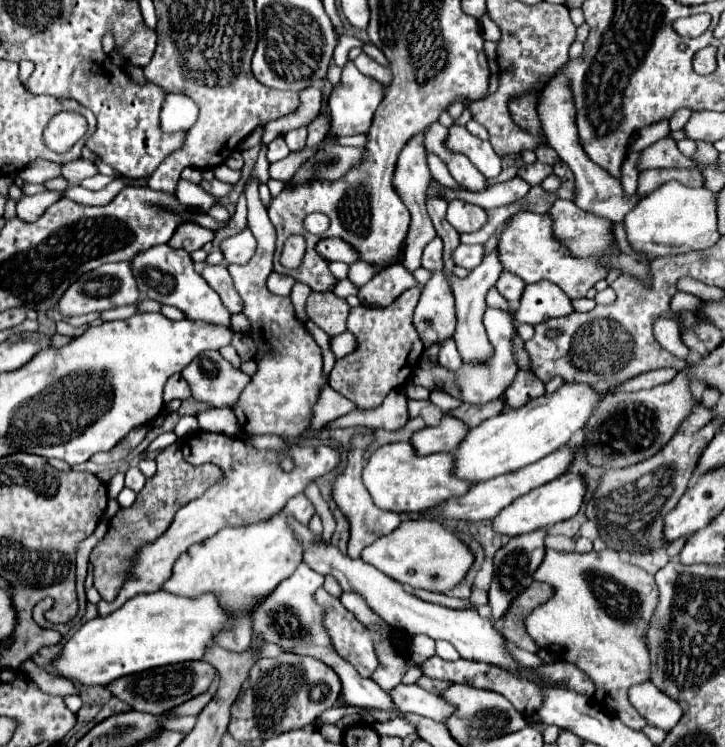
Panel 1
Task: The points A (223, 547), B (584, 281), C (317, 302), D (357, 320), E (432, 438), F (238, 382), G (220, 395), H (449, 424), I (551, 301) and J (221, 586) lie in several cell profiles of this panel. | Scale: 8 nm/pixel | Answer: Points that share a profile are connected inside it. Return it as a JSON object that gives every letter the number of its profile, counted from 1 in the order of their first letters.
{"A":1,"B":2,"C":3,"D":4,"E":5,"F":6,"G":6,"H":5,"I":7,"J":1}

